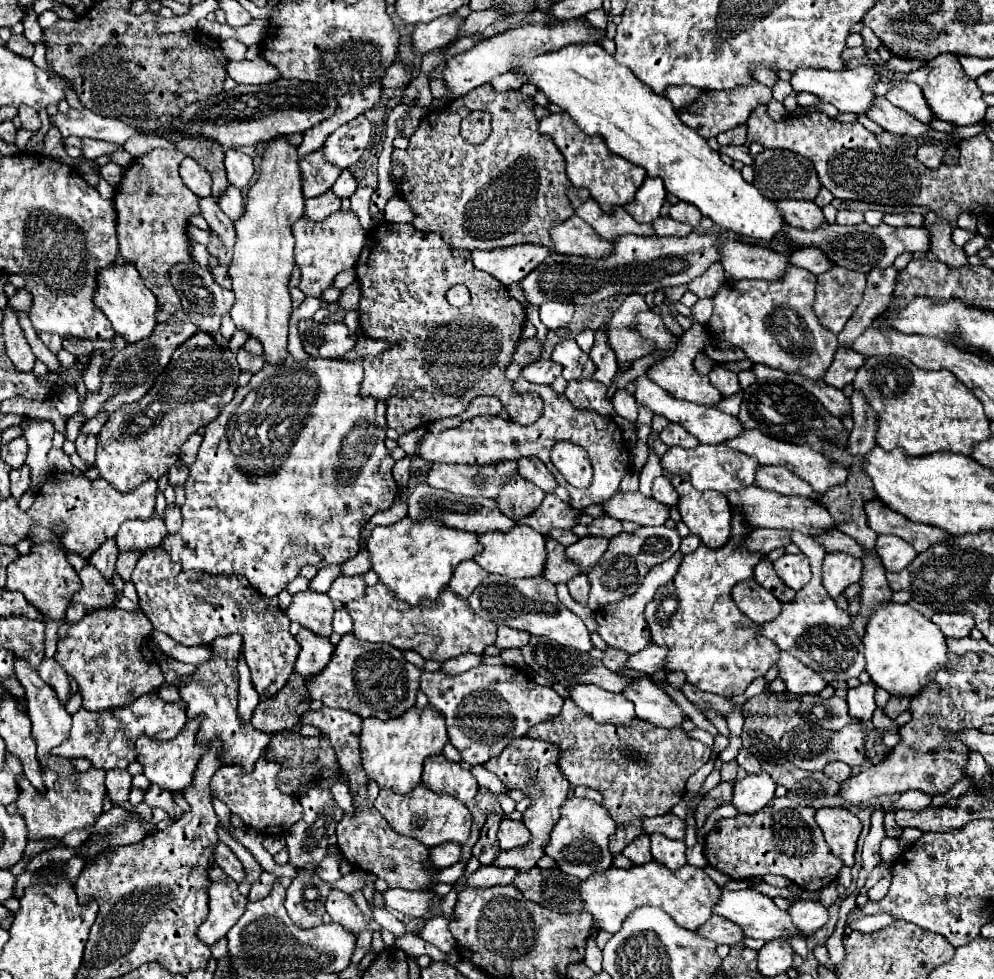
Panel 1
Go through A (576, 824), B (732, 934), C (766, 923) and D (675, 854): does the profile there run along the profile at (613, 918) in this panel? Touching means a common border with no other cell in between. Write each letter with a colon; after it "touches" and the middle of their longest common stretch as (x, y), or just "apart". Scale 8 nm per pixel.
A: touches (597, 873)
B: touches (703, 923)
C: touches (717, 901)
D: touches (666, 867)

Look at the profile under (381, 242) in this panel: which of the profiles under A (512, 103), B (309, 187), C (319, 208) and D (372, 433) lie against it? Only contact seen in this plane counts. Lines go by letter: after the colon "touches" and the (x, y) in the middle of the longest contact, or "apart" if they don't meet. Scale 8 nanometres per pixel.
A: touches (434, 232)
B: apart
C: apart
D: touches (372, 396)

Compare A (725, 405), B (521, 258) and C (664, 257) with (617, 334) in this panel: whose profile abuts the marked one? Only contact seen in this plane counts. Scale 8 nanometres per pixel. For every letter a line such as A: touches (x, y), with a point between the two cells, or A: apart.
A: apart
B: apart
C: touches (632, 293)

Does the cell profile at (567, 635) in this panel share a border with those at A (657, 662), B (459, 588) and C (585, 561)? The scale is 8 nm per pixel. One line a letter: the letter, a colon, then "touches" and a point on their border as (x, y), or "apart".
A: apart
B: touches (477, 586)
C: apart

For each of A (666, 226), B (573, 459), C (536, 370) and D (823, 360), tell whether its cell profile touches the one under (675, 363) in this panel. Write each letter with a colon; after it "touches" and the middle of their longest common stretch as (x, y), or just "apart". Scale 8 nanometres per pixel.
A: apart
B: apart
C: apart
D: touches (705, 331)

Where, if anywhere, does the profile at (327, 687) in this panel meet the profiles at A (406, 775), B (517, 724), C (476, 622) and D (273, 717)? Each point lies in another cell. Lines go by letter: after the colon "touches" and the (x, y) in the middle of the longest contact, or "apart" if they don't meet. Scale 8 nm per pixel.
A: touches (388, 719)
B: touches (419, 680)
C: touches (377, 642)
D: touches (308, 691)

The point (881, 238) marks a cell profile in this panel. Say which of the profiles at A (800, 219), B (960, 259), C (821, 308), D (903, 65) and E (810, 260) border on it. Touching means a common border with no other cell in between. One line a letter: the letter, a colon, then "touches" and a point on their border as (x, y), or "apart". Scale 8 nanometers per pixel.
A: touches (805, 229)
B: touches (929, 236)
C: touches (851, 269)
D: apart
E: touches (820, 248)

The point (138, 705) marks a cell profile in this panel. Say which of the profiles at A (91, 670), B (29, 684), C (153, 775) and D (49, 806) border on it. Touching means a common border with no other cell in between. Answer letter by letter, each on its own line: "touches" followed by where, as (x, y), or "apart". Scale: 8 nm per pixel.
A: touches (118, 707)
B: touches (61, 743)
C: touches (155, 739)
D: touches (98, 768)

